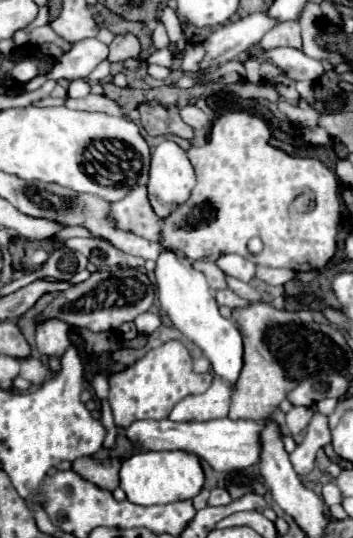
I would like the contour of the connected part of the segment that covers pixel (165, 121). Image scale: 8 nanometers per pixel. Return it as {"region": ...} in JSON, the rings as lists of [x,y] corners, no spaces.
{"region":[[[144,103],[138,107],[138,111],[140,111],[142,127],[150,135],[170,135],[172,133],[188,141],[194,137],[192,127],[182,121],[182,117],[178,115],[178,109],[166,109],[158,103]]]}

